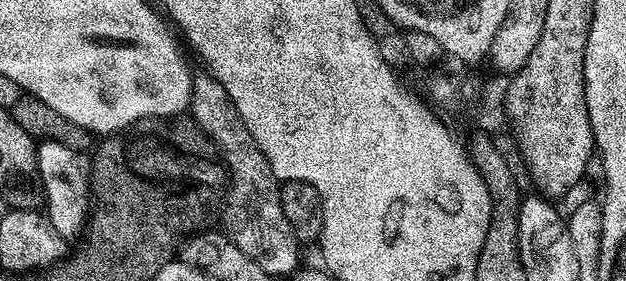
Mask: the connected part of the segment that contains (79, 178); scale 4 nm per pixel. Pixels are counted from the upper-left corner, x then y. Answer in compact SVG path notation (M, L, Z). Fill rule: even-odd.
M57 140L43 141L36 150L36 176L44 187L44 200L48 203L46 215L53 230L60 236L71 238L81 235L90 211L88 174L90 164L81 153L70 150Z

